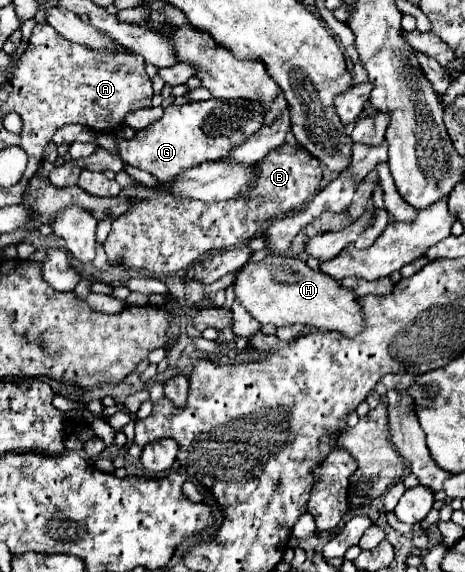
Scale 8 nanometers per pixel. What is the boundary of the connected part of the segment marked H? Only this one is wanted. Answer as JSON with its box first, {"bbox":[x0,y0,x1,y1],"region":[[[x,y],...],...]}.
{"bbox":[234,256,364,338],"region":[[[266,256],[260,262],[250,262],[242,268],[242,272],[238,274],[238,278],[234,280],[234,290],[236,290],[236,298],[240,300],[240,304],[260,322],[260,324],[274,324],[276,328],[282,326],[292,326],[292,324],[304,324],[304,326],[312,326],[316,330],[334,330],[340,332],[346,338],[354,338],[356,334],[360,334],[360,330],[364,330],[364,314],[360,312],[360,302],[354,296],[352,290],[344,288],[338,280],[334,280],[328,274],[322,274],[320,270],[312,270],[304,260],[296,258],[296,256]]]}

